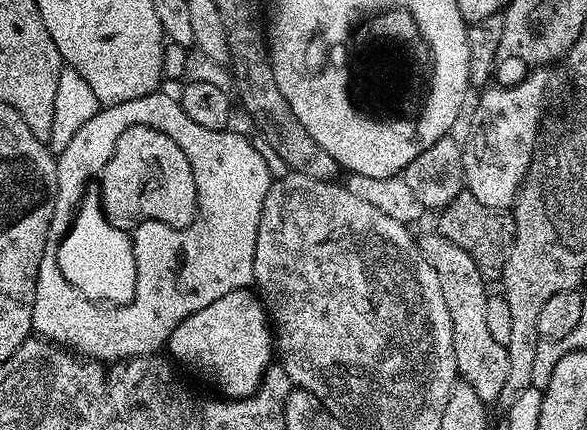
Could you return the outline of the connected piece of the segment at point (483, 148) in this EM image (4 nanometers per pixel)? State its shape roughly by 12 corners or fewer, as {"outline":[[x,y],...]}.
{"outline":[[555,67],[478,94],[463,146],[466,192],[515,204],[565,85]]}

